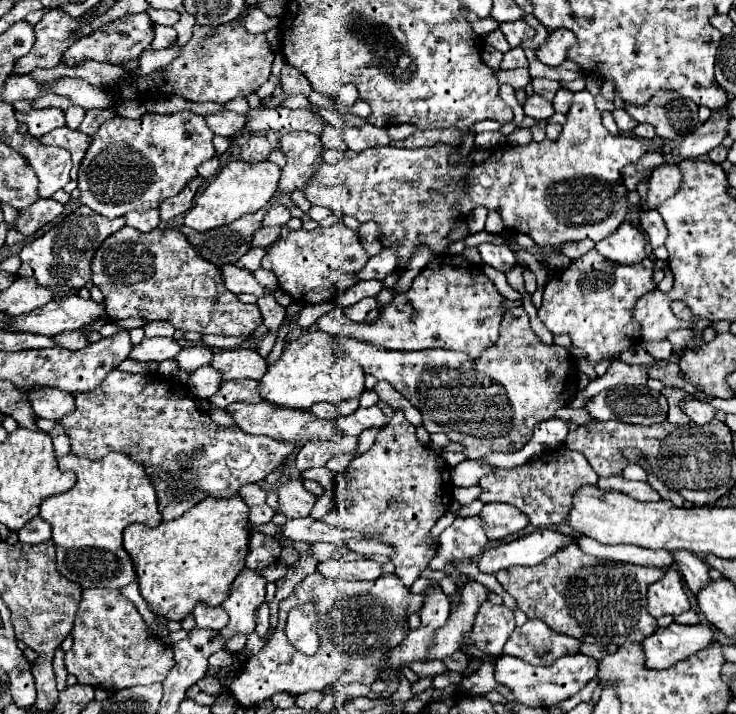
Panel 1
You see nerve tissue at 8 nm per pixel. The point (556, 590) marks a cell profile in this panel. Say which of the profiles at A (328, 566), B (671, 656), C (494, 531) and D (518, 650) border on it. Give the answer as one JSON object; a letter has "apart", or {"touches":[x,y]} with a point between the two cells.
{"A":"apart","B":{"touches":[649,635]},"C":"apart","D":{"touches":[553,629]}}

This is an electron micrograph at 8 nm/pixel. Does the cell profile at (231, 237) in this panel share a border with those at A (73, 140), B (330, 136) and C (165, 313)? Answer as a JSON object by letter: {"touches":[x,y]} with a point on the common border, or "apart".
{"A":"apart","B":"apart","C":{"touches":[196,251]}}

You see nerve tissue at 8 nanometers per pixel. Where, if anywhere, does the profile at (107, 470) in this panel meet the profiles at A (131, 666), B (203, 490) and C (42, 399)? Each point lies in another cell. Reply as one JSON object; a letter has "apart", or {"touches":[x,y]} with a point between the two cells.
{"A":{"touches":[101,586]},"B":{"touches":[135,461]},"C":"apart"}

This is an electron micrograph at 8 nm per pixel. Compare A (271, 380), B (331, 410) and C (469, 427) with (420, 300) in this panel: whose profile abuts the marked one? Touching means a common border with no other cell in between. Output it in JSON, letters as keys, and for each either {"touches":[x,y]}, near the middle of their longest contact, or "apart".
{"A":{"touches":[325,332]},"B":"apart","C":{"touches":[427,348]}}

